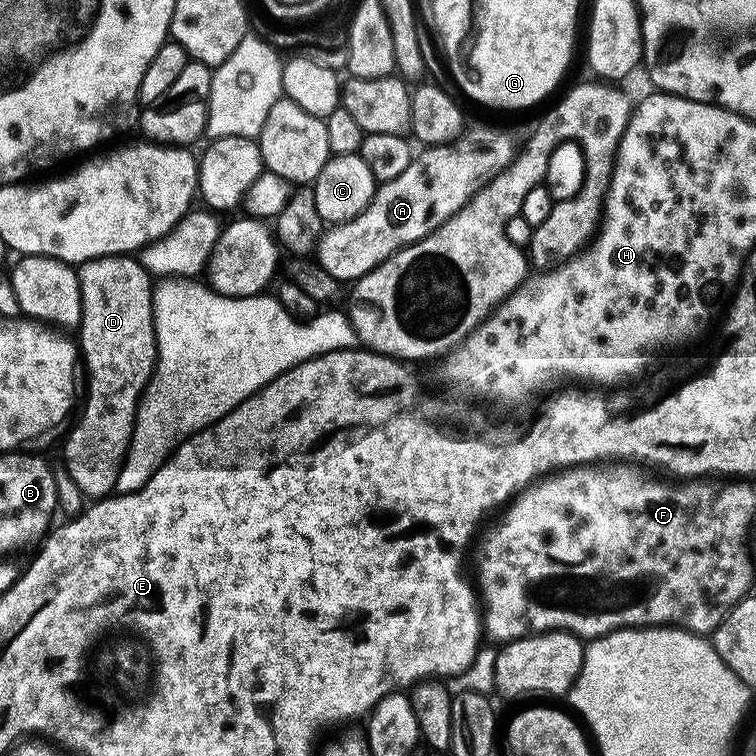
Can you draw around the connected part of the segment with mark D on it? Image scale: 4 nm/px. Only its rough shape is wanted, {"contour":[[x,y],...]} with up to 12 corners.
{"contour":[[128,254],[79,265],[88,397],[64,468],[116,492],[156,366],[153,281]]}

